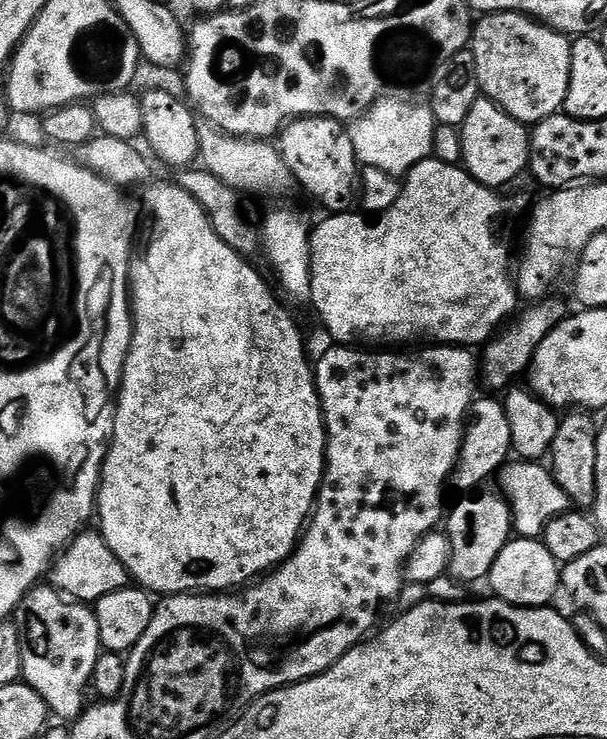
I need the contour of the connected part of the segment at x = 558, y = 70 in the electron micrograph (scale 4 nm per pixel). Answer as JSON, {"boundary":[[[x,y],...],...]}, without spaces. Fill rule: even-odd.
{"boundary":[[[489,12],[475,21],[470,50],[478,62],[481,93],[521,124],[541,124],[563,109],[572,53],[572,40],[565,33],[520,12]]]}

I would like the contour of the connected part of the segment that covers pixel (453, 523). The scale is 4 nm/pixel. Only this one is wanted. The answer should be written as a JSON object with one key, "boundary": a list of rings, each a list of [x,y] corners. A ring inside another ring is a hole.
{"boundary":[[[484,492],[481,496],[465,495],[453,508],[451,505],[446,516],[446,535],[450,542],[448,572],[464,584],[476,584],[479,580],[487,581],[498,554],[502,554],[502,550],[514,536],[512,506],[503,495],[493,492]]]}

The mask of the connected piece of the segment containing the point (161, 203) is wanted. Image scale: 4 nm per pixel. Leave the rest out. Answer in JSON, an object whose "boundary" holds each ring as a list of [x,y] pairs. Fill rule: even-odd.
{"boundary":[[[153,183],[147,189],[144,196],[144,204],[148,207],[150,215],[156,219],[156,225],[152,228],[152,233],[148,236],[148,245],[144,248],[144,256],[137,255],[130,265],[130,299],[132,301],[132,345],[128,351],[128,357],[124,363],[124,374],[120,377],[120,387],[118,395],[114,400],[114,415],[112,417],[112,438],[108,446],[108,452],[104,456],[104,468],[100,472],[100,486],[98,489],[98,520],[100,525],[98,531],[103,536],[104,541],[114,550],[118,562],[129,574],[129,577],[139,587],[149,593],[157,594],[161,597],[175,596],[177,594],[224,594],[229,590],[239,589],[249,582],[269,573],[274,568],[280,567],[285,560],[292,557],[300,537],[311,517],[312,509],[316,506],[316,496],[320,492],[320,483],[324,477],[324,455],[328,445],[328,430],[324,427],[324,411],[320,405],[320,395],[316,389],[316,377],[314,375],[314,364],[308,361],[308,352],[304,349],[304,336],[300,333],[300,328],[296,325],[296,320],[280,305],[278,297],[272,293],[272,288],[260,277],[260,272],[252,263],[245,259],[240,253],[226,246],[218,234],[214,234],[214,226],[210,226],[207,214],[202,210],[202,206],[186,190],[180,188],[179,183],[156,184]]]}

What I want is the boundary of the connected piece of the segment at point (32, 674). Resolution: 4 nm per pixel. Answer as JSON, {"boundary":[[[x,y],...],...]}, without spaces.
{"boundary":[[[40,584],[33,588],[31,591],[24,596],[22,603],[16,608],[14,613],[14,623],[19,630],[19,634],[22,639],[22,654],[23,654],[23,670],[21,672],[23,681],[28,683],[29,686],[39,694],[40,697],[46,702],[49,713],[56,717],[58,716],[59,721],[62,722],[74,722],[79,719],[79,716],[86,707],[86,690],[89,691],[92,676],[94,672],[94,666],[97,665],[97,660],[102,654],[101,649],[101,635],[98,633],[98,620],[95,611],[89,606],[82,602],[73,601],[64,597],[61,593],[57,592],[55,588],[48,584]]]}

